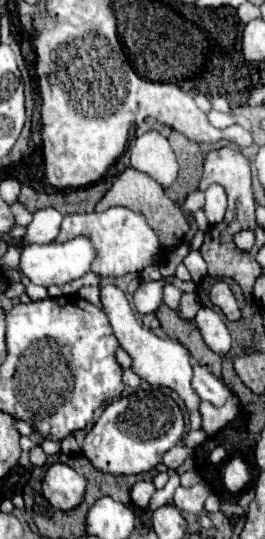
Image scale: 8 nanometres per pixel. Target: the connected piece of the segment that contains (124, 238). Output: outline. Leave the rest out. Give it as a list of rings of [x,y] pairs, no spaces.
[[[109,208],[107,212],[91,214],[69,214],[63,218],[61,232],[55,242],[69,242],[77,236],[87,236],[97,252],[97,258],[91,264],[91,272],[97,276],[125,276],[141,274],[143,268],[155,264],[161,252],[155,232],[149,228],[147,220],[141,214],[135,214],[129,208]]]

